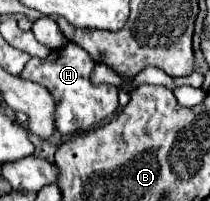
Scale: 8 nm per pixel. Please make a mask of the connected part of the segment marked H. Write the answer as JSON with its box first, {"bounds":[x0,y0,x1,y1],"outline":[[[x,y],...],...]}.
{"bounds":[20,43,118,135],"outline":[[[68,43],[66,47],[52,51],[46,59],[32,57],[20,75],[28,81],[42,83],[52,93],[54,103],[56,103],[56,111],[54,111],[56,123],[54,125],[62,135],[84,133],[92,125],[110,117],[118,109],[118,89],[108,87],[108,85],[92,87],[92,83],[90,83],[92,67],[94,67],[94,59],[90,59],[90,55],[86,51],[82,51],[82,47],[78,47],[76,43]]]}

